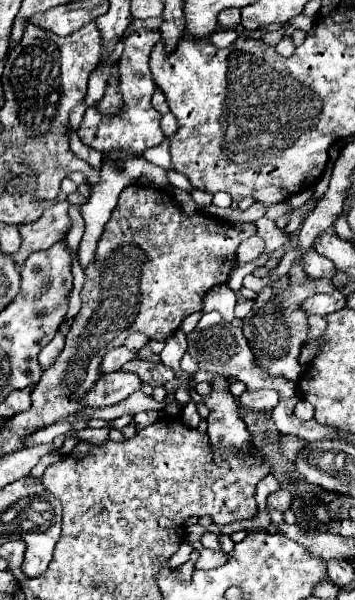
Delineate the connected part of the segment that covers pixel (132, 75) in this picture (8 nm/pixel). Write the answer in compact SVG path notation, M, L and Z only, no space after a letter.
M139 29L139 31L131 31L131 35L127 35L125 49L123 49L123 55L119 61L119 73L121 73L119 87L121 87L121 93L125 99L125 109L119 115L111 115L111 117L99 115L97 107L93 107L85 113L83 125L79 129L79 137L89 147L93 147L101 153L109 153L113 149L119 149L119 151L141 155L145 149L155 147L165 139L165 135L159 127L161 115L151 105L155 81L149 71L149 53L153 51L157 41L161 39L157 33L159 31L153 31L153 29Z

